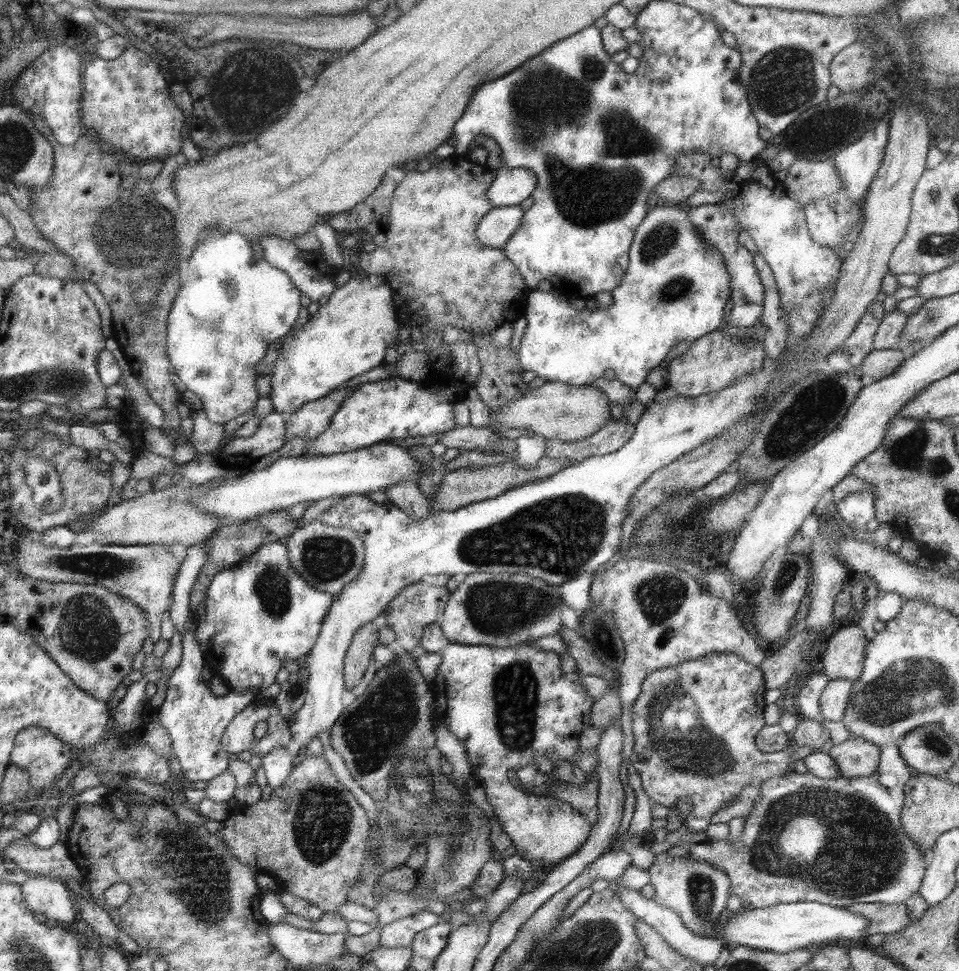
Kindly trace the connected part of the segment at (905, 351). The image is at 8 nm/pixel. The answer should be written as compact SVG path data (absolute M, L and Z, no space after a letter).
M899 311L885 313L880 320L873 337L873 349L900 350L904 358L915 354L928 341L908 341L904 339L904 326L908 321L908 314Z

